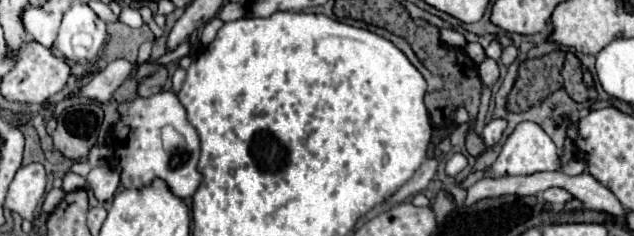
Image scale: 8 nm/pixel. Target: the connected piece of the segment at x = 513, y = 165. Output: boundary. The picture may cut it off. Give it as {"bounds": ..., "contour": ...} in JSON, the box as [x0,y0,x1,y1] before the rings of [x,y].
{"bounds":[463,122,559,188],"contour":[[[521,122],[517,124],[517,128],[509,134],[509,138],[505,140],[501,154],[497,158],[497,162],[493,164],[493,168],[489,172],[477,172],[467,176],[467,180],[463,182],[465,188],[469,188],[475,180],[483,178],[483,176],[505,176],[505,174],[533,174],[533,172],[543,172],[543,170],[557,170],[559,168],[559,156],[557,156],[557,148],[553,144],[553,140],[545,134],[545,130],[535,124],[535,122]]]}

